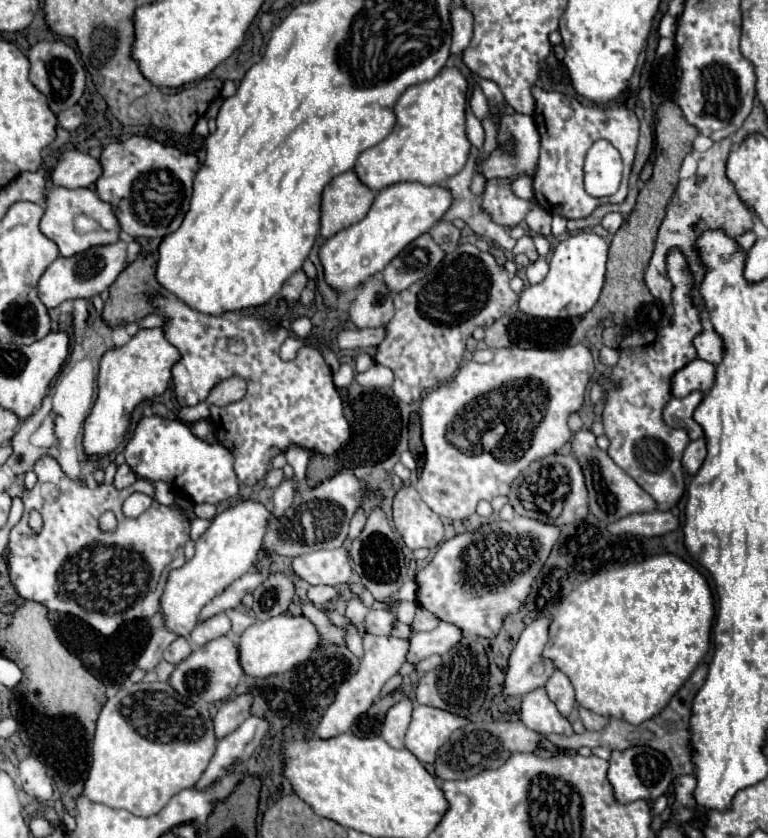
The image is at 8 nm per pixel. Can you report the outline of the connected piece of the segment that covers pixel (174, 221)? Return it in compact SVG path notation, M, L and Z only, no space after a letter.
M131 136L125 142L109 144L99 162L103 172L95 182L97 196L111 204L125 234L133 238L165 238L179 228L189 210L193 176L199 168L195 154L181 154L175 146L147 136Z

